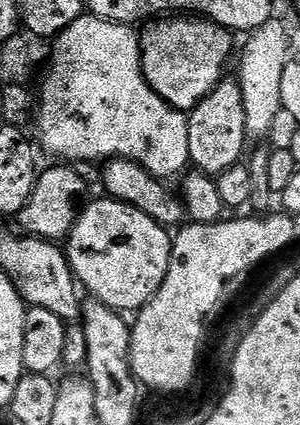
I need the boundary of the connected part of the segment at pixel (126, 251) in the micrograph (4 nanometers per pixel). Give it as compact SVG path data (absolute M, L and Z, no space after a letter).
M114 198L104 199L93 200L80 209L77 221L73 223L73 229L67 237L69 265L73 267L73 274L82 289L88 295L90 292L89 296L94 301L101 301L117 313L133 314L144 308L146 302L157 295L159 286L163 286L173 253L173 236L166 225L148 216L136 205Z

